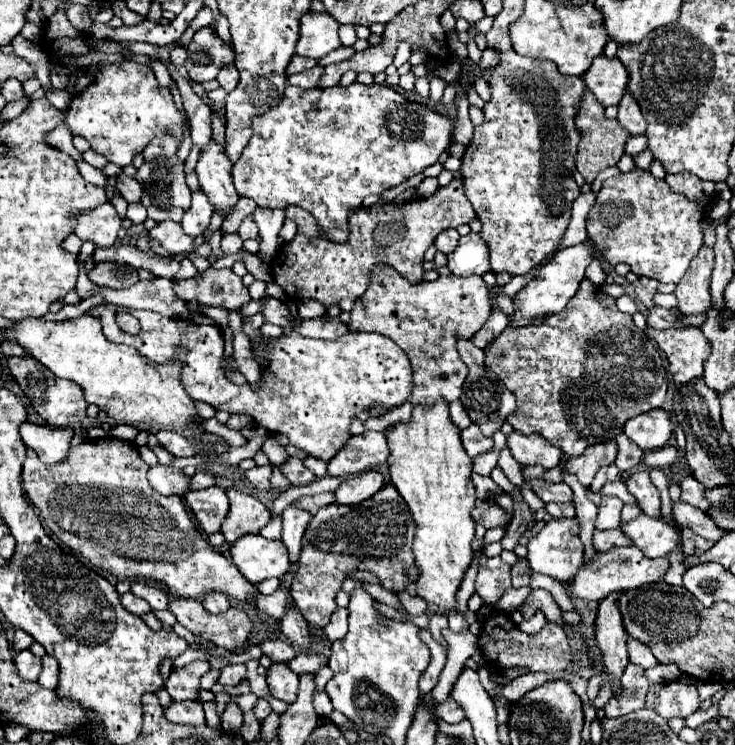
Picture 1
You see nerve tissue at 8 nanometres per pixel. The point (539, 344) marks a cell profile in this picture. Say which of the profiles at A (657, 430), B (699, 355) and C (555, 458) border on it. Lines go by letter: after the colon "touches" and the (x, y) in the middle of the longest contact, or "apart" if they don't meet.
A: touches (637, 415)
B: touches (658, 349)
C: touches (543, 438)

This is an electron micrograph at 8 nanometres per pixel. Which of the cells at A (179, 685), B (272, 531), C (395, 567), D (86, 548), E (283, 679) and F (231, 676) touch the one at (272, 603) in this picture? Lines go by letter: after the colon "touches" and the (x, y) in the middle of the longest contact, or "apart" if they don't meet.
A: apart
B: apart
C: touches (292, 582)
D: touches (256, 602)
E: apart
F: apart

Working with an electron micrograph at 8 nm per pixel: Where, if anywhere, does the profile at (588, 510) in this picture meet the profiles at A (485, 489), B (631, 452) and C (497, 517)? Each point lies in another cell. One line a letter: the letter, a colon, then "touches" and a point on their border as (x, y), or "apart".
A: apart
B: apart
C: apart

